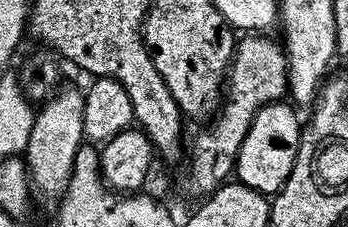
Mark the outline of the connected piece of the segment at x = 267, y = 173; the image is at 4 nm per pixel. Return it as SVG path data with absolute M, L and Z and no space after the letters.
M288 101L267 103L254 117L236 154L235 178L265 197L275 195L283 187L286 177L290 177L290 169L294 169L302 130L302 119L296 116L295 110L297 108Z

